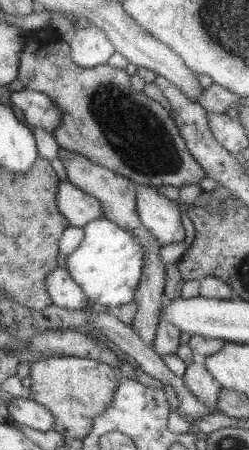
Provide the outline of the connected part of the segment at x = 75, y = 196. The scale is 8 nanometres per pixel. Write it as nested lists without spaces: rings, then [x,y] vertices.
[[[66,180],[58,182],[55,206],[59,214],[66,218],[71,226],[79,228],[82,228],[90,220],[102,217],[99,201]]]

